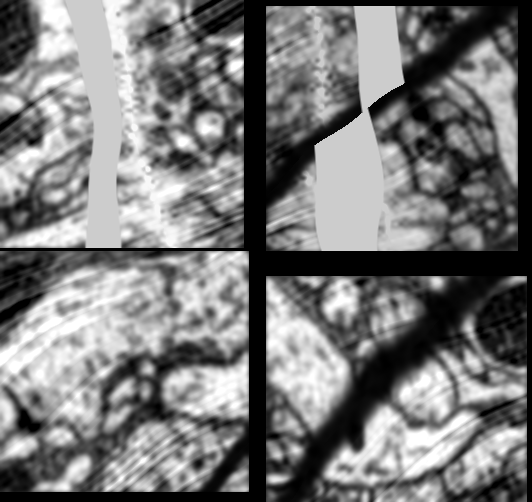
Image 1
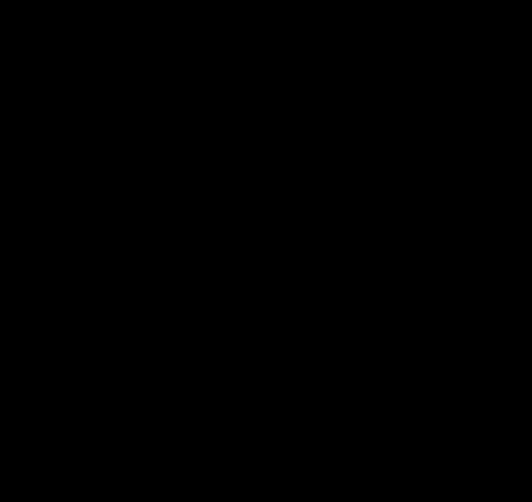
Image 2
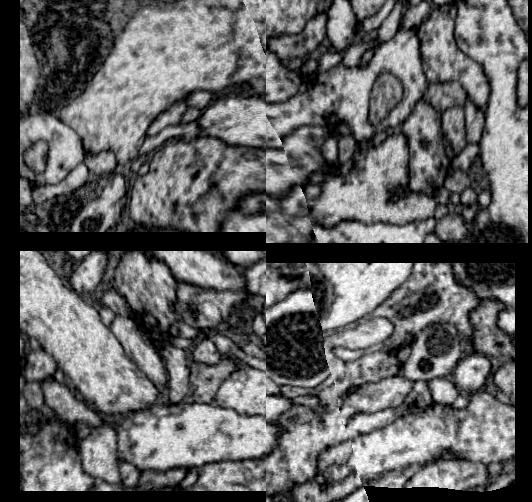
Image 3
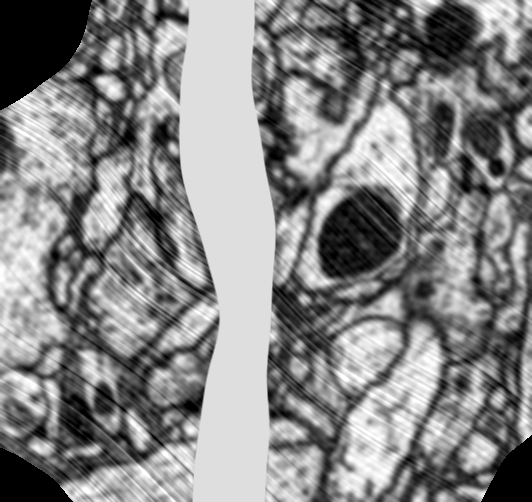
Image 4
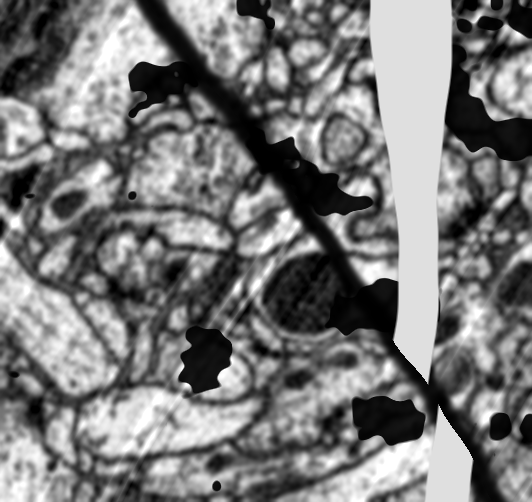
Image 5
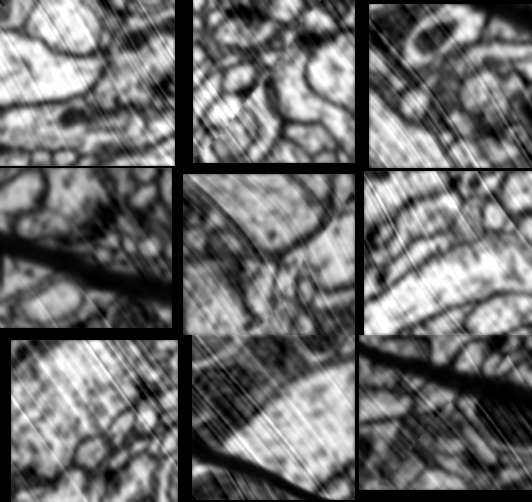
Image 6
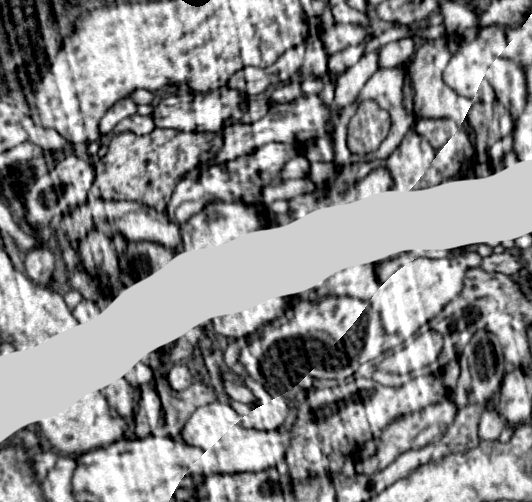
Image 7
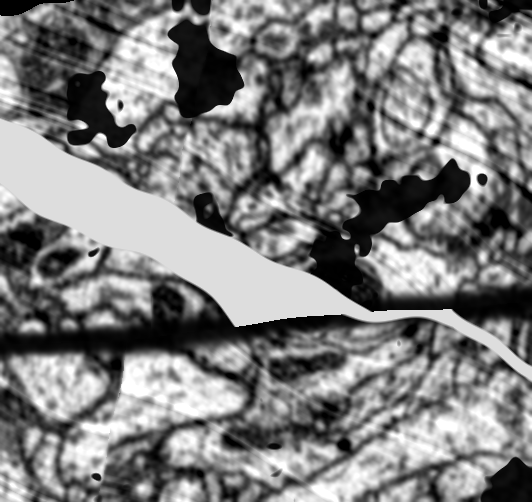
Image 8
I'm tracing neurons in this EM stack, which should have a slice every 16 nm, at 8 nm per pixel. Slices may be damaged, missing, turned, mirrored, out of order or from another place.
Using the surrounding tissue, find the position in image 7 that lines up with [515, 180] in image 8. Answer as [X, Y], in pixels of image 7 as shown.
[482, 145]

